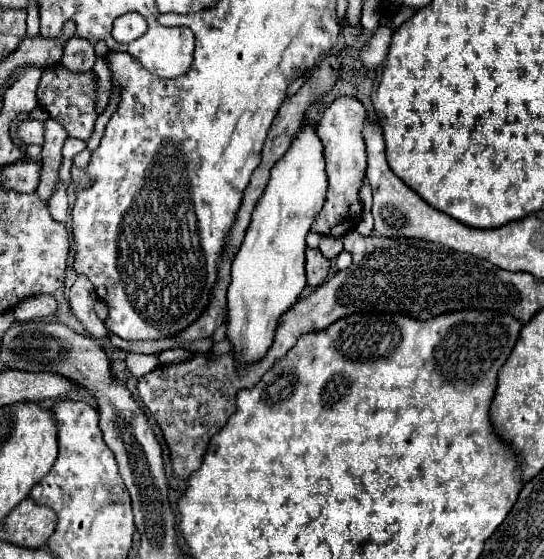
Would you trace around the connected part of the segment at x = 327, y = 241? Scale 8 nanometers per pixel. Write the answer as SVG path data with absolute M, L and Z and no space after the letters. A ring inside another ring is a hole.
M324 236L318 248L326 258L333 259L343 250L342 239L342 237Z

